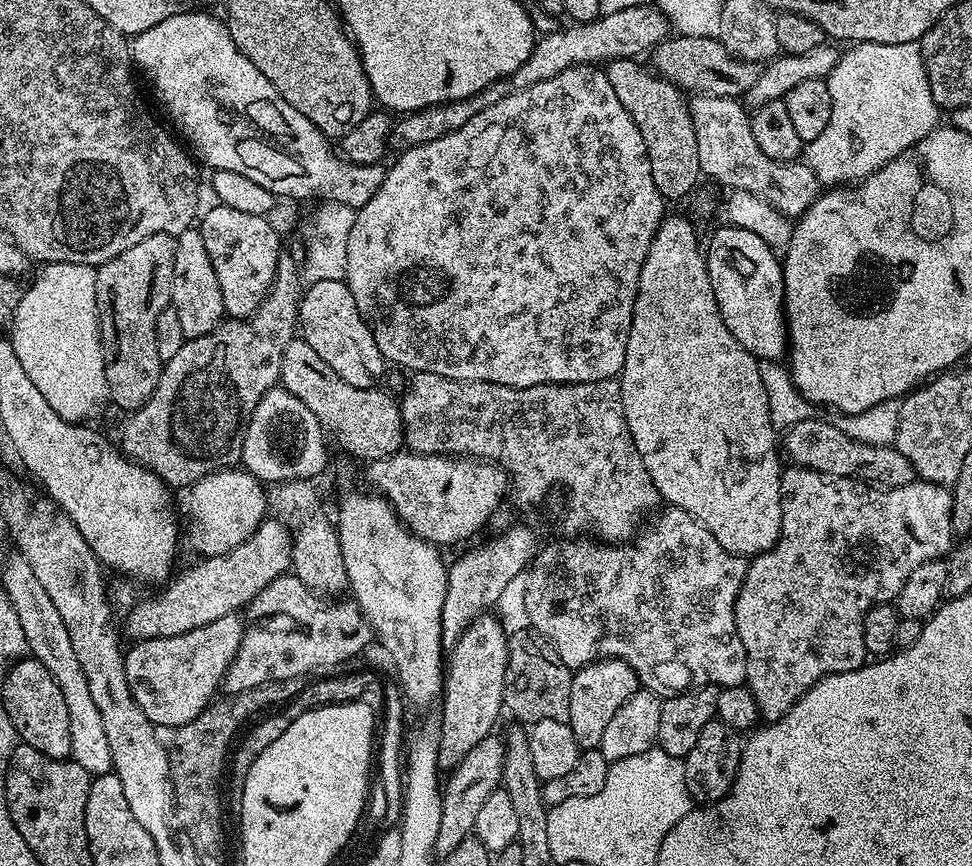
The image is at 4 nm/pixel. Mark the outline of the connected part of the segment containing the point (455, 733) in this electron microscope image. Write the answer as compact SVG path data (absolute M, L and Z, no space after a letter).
M492 614L478 616L468 628L457 638L450 648L450 657L446 662L446 675L442 689L444 713L438 717L439 744L437 746L437 762L444 770L451 770L482 742L482 738L493 735L496 719L504 708L504 675L508 665L508 636L499 619Z

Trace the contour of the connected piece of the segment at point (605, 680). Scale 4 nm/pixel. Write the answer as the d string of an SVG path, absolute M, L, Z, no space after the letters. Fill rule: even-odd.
M605 658L593 660L583 668L575 669L572 685L570 686L570 718L568 725L574 738L580 743L581 749L599 748L602 734L610 718L638 690L638 677L636 671L625 660Z

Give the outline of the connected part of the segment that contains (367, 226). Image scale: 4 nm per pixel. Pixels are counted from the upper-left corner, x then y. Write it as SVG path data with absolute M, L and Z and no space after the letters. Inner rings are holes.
M577 66L562 70L562 74L554 74L554 78L546 78L546 82L534 82L534 86L526 86L526 90L512 92L502 102L494 102L490 110L482 110L466 126L446 134L442 138L434 138L425 144L414 144L403 149L405 152L393 162L385 171L382 186L361 208L356 209L356 221L350 226L350 238L346 242L346 283L352 292L354 302L362 314L362 318L372 329L372 337L383 354L385 361L394 360L406 368L412 368L413 373L433 372L439 376L445 376L451 380L481 380L491 384L501 384L511 388L525 388L526 386L538 386L539 384L585 384L591 380L611 380L623 369L624 355L628 345L628 335L632 325L632 311L636 305L636 291L640 285L642 266L648 257L648 251L652 248L652 239L656 237L662 221L665 219L666 201L658 194L658 186L654 186L654 174L650 174L650 162L646 154L646 146L642 142L642 134L630 118L626 106L618 102L618 94L614 94L614 86L610 86L607 71L596 66Z

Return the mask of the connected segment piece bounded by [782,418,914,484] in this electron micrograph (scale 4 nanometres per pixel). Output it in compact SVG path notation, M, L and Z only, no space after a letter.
M799 420L797 424L787 429L782 436L782 448L788 451L793 465L802 468L813 468L816 472L826 472L831 476L853 475L852 468L860 472L873 472L881 476L884 482L899 482L911 484L914 480L912 464L895 448L895 446L881 446L869 444L855 435L843 432L836 424L828 420Z

